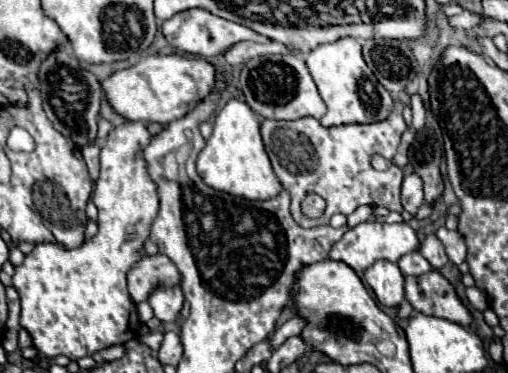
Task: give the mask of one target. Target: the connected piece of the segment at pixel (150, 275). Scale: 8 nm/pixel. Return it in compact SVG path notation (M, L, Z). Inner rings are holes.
M155 254L155 256L141 258L127 272L127 290L129 290L131 300L135 304L147 301L151 293L151 284L155 284L155 280L163 280L163 284L181 282L181 274L169 256Z

